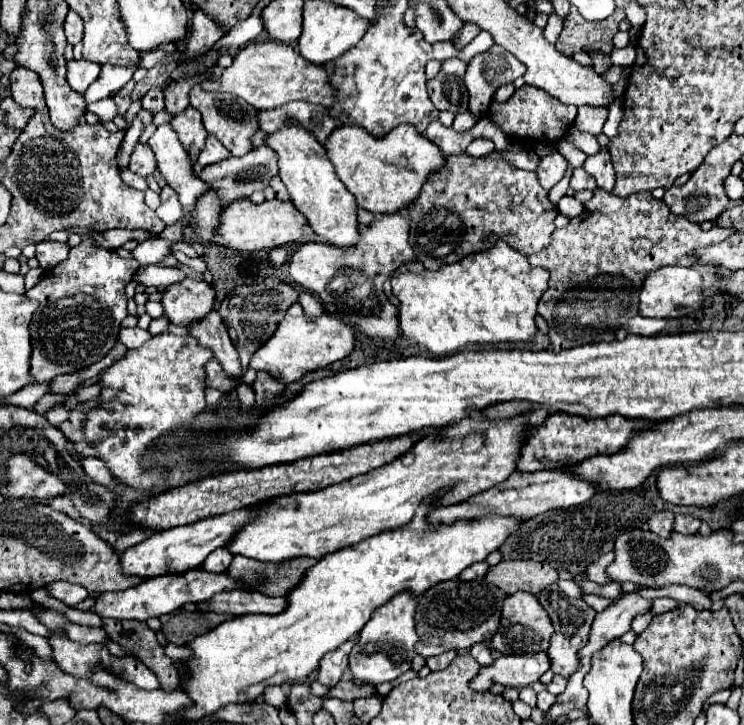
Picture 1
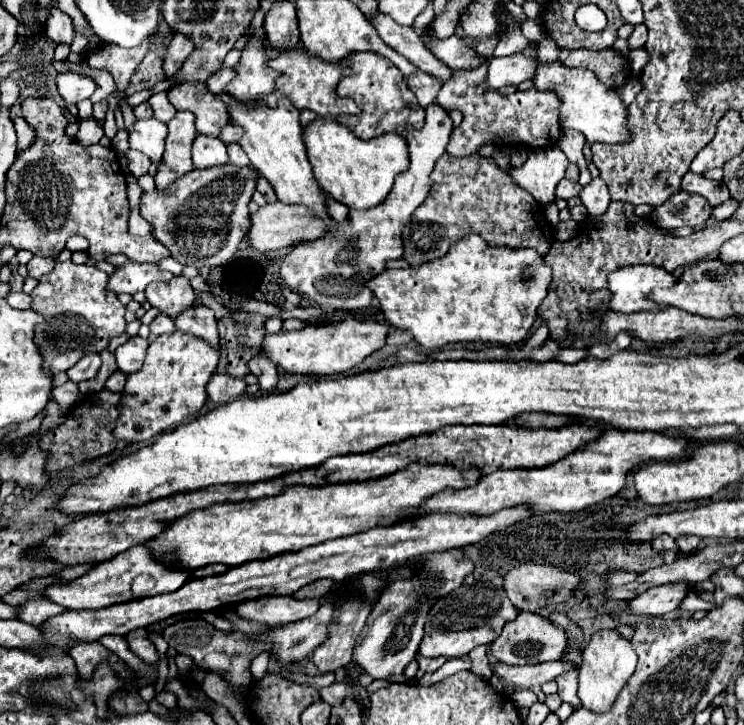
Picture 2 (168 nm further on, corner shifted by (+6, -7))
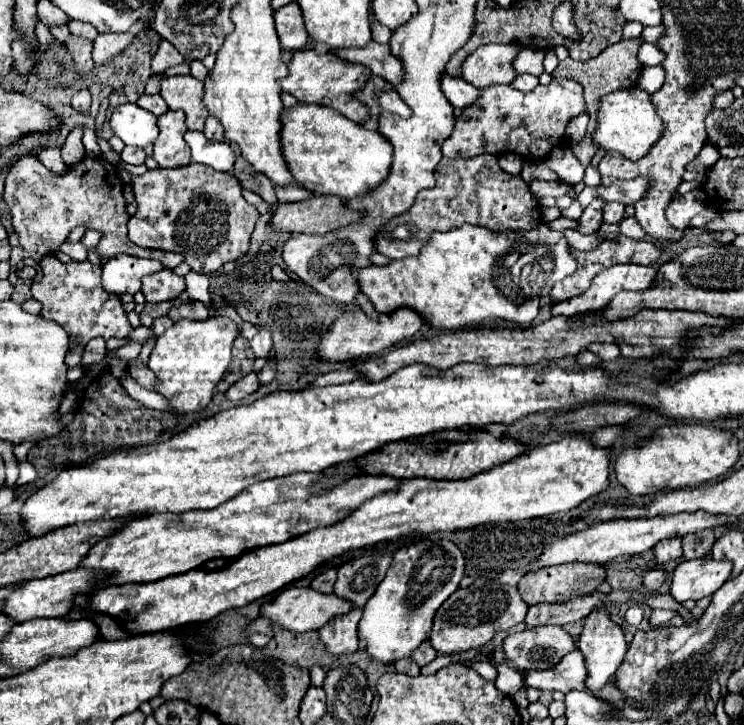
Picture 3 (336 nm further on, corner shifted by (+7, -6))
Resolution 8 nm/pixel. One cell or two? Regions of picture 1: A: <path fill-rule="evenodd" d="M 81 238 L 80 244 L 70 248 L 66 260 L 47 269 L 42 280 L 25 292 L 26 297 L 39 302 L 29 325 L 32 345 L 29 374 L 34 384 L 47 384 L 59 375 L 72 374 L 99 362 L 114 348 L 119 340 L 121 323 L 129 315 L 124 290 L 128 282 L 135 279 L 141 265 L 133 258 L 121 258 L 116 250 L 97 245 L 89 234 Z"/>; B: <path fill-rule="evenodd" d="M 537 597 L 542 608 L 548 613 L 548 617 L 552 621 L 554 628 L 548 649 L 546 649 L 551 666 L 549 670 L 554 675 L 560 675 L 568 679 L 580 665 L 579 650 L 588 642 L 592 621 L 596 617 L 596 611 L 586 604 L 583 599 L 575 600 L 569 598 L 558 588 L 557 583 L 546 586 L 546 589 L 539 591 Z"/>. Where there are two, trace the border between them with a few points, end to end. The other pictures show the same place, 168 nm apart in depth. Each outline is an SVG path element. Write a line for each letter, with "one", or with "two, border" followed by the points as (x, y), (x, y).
A: one
B: one

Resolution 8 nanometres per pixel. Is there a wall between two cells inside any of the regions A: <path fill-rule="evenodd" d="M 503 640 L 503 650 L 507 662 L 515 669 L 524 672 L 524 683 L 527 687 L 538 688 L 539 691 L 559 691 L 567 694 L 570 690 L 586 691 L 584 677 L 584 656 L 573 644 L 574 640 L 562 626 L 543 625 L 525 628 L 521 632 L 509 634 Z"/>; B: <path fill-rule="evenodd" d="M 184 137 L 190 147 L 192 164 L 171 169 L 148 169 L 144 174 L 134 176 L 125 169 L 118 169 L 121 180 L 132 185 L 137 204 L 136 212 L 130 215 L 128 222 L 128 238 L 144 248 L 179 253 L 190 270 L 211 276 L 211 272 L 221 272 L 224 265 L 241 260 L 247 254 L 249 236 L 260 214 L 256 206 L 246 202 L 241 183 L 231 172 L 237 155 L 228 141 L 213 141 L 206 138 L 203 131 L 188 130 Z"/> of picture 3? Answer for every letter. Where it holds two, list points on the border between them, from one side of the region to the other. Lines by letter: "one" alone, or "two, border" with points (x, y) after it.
A: two, border (575, 649), (567, 653), (551, 667), (526, 671)
B: two, border (192, 163), (203, 163), (215, 169), (230, 172)

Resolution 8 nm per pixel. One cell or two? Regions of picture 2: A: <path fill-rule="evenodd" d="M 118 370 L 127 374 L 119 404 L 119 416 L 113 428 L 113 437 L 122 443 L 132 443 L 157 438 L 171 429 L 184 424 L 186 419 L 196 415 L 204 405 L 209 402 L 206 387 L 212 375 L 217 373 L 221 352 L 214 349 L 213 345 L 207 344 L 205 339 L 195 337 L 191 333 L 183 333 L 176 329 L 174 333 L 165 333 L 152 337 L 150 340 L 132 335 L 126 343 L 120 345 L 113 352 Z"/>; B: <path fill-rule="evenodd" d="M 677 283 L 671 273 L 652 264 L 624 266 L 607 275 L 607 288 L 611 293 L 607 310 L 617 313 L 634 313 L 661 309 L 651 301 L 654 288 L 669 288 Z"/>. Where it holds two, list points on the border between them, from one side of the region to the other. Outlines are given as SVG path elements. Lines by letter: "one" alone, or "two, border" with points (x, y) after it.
A: two, border (149, 340), (140, 370), (127, 374)
B: one

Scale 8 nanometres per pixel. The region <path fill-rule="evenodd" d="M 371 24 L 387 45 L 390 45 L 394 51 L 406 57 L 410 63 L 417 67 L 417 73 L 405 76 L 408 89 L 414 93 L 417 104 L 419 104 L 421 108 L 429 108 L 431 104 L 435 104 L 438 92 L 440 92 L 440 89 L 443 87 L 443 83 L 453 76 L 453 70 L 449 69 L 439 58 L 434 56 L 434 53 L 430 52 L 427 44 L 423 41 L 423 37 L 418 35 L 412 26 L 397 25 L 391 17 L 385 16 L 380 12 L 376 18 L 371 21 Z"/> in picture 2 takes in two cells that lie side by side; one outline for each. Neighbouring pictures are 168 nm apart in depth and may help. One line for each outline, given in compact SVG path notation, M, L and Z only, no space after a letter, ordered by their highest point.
M380 12L371 24L381 39L399 55L406 57L417 70L432 74L432 77L439 78L442 84L453 76L453 70L430 52L423 37L418 35L412 26L397 25L391 17Z
M417 70L417 73L405 76L408 89L414 93L417 104L421 108L429 108L431 104L435 104L436 97L440 89L443 87L439 78L432 77L432 74L423 73Z

